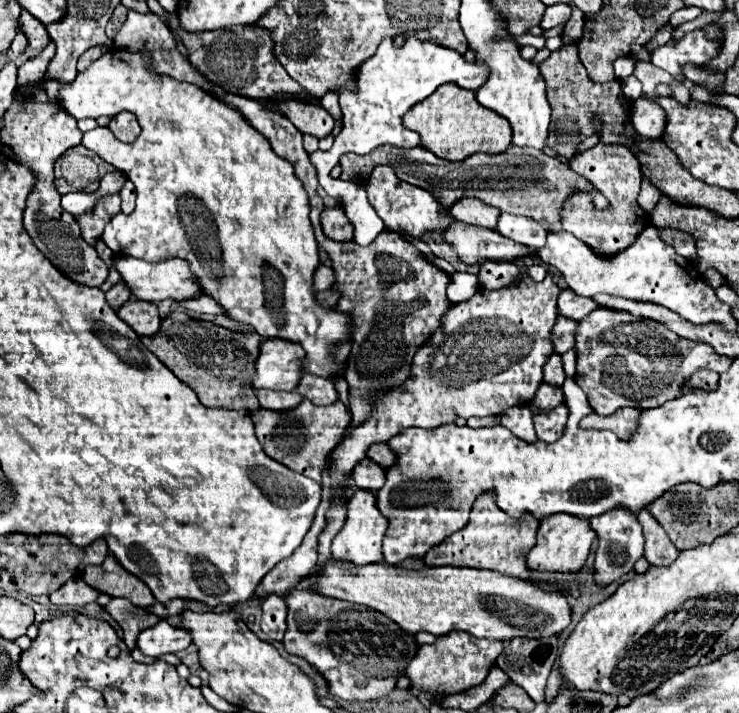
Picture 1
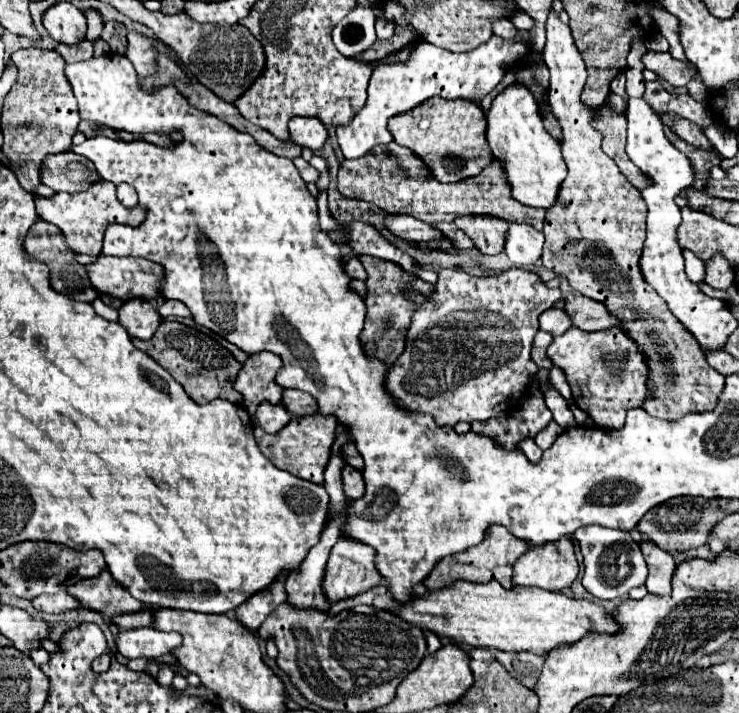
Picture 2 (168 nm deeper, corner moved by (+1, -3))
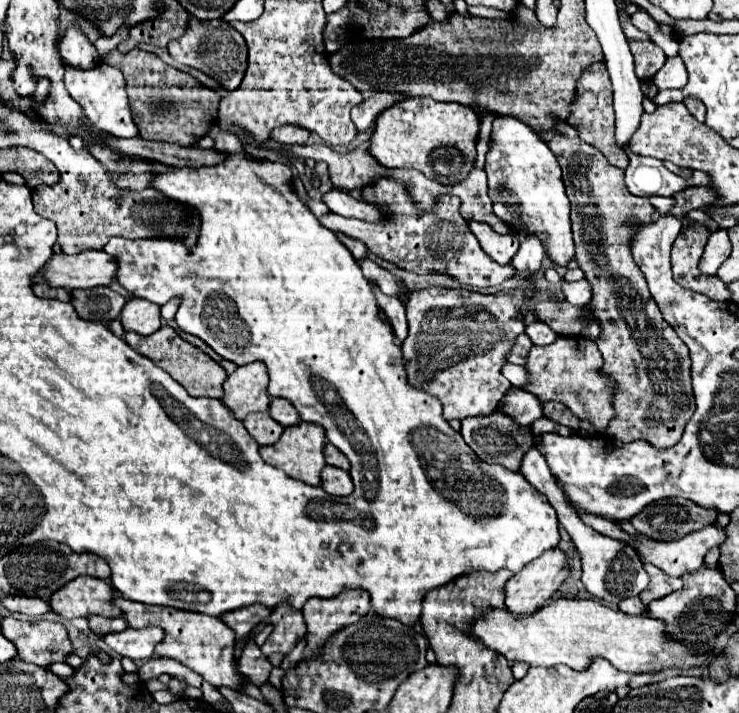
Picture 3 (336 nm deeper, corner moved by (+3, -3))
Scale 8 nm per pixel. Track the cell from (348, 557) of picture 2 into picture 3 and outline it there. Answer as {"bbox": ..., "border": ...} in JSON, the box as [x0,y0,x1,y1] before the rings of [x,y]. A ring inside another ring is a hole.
{"bbox":[302,588,370,656],"border":[[[344,588],[344,592],[332,598],[310,598],[302,608],[308,624],[308,646],[304,650],[304,656],[316,652],[330,634],[348,624],[354,624],[368,612],[370,596],[364,590]]]}

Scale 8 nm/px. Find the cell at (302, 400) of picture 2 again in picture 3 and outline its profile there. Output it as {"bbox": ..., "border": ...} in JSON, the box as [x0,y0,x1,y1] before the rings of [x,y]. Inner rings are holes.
{"bbox":[270,398,300,426],"border":[[[272,398],[270,402],[270,416],[280,422],[282,426],[292,426],[300,422],[300,414],[296,414],[296,408],[290,400],[282,400],[282,398]]]}

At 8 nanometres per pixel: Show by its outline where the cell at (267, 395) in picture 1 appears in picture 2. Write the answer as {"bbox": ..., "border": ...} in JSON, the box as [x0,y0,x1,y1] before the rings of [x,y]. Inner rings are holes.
{"bbox":[256,404,290,434],"border":[[[260,404],[260,408],[256,410],[256,422],[268,434],[278,434],[290,422],[290,418],[290,412],[286,412],[282,404]]]}

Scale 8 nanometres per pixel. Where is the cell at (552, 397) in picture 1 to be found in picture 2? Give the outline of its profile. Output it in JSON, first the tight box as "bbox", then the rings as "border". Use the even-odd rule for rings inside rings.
{"bbox":[472,386,552,450],"border":[[[532,386],[526,390],[518,408],[510,414],[498,414],[486,422],[474,422],[472,432],[498,442],[504,450],[516,450],[526,438],[534,438],[552,420],[552,412],[544,404],[542,390]]]}

